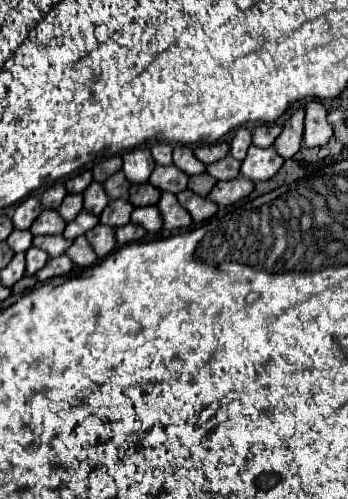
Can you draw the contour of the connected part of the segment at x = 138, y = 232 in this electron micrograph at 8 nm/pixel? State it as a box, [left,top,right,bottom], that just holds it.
[115,225,145,245]

